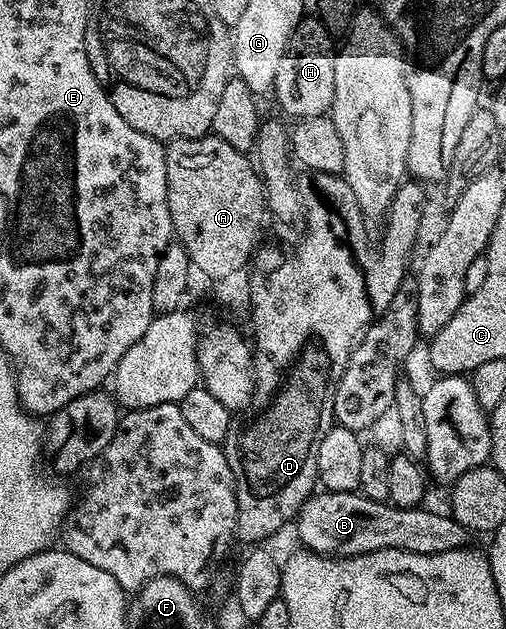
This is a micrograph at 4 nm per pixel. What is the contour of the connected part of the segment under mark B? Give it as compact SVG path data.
M333 491L317 492L307 499L295 519L295 527L300 542L313 553L325 557L353 557L379 550L407 550L420 554L437 554L439 552L462 549L468 545L471 534L463 525L446 513L439 514L425 510L424 507L402 507L390 503L377 502L357 492L335 493Z

